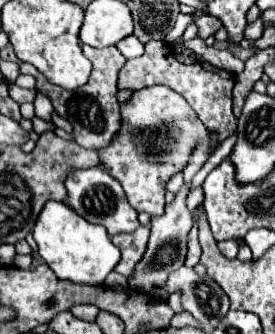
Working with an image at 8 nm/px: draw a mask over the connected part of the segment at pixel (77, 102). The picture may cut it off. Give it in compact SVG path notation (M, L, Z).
M84 46L84 56L92 62L92 74L90 74L90 80L86 86L82 86L82 90L76 90L76 92L68 92L68 90L62 90L54 84L50 84L34 66L30 64L20 64L20 74L32 74L38 82L38 90L44 92L56 112L66 118L72 128L74 128L74 140L84 146L84 148L104 148L112 142L112 138L118 134L120 130L120 106L118 106L118 100L116 100L116 80L118 80L118 72L120 68L124 66L126 58L122 58L122 54L118 52L116 46L108 46L104 50L98 50L98 48L92 48L92 46Z

